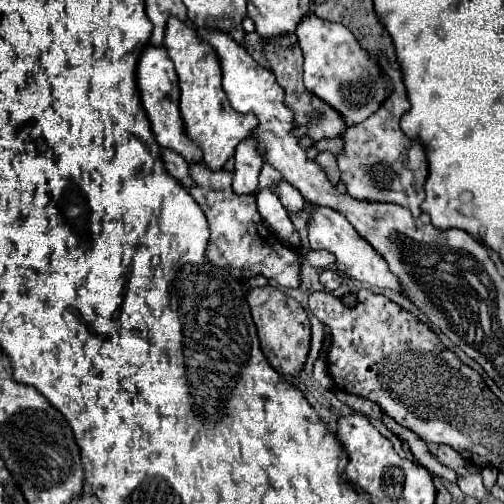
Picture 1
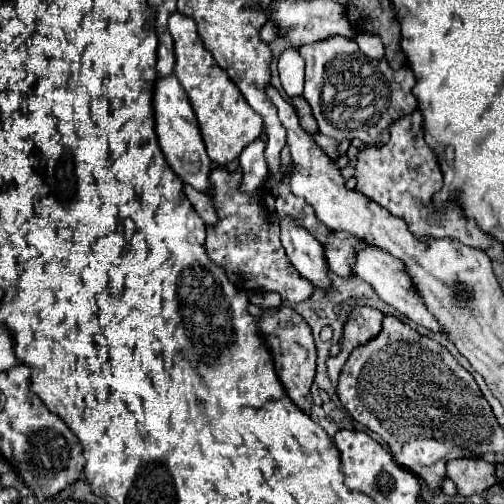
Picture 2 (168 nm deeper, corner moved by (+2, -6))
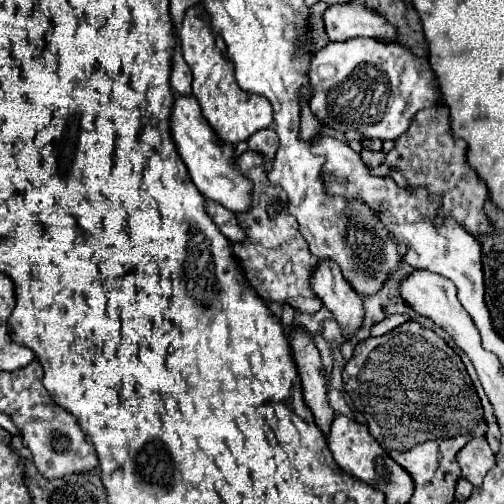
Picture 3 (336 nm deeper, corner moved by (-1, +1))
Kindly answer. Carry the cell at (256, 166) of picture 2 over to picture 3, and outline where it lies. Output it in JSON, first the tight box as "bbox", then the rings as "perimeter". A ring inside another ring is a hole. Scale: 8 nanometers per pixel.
{"bbox":[248,128,278,164],"perimeter":[[[274,128],[258,130],[256,134],[252,134],[248,138],[248,146],[252,152],[260,152],[264,156],[264,162],[270,164],[276,154],[276,148],[278,148],[278,136],[276,136]]]}

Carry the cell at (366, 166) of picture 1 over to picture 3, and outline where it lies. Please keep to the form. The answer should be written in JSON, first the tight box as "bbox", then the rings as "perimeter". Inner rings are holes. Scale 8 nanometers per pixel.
{"bbox":[384,104,494,236],"perimeter":[[[444,104],[420,110],[408,130],[394,140],[394,148],[386,154],[384,160],[390,166],[388,176],[400,188],[420,188],[424,186],[428,194],[436,196],[440,192],[442,204],[436,214],[440,222],[444,218],[454,218],[460,226],[464,226],[472,236],[488,236],[494,232],[492,220],[484,212],[486,202],[486,184],[478,178],[478,174],[466,164],[466,144],[464,140],[454,140],[450,134],[448,108]]]}

